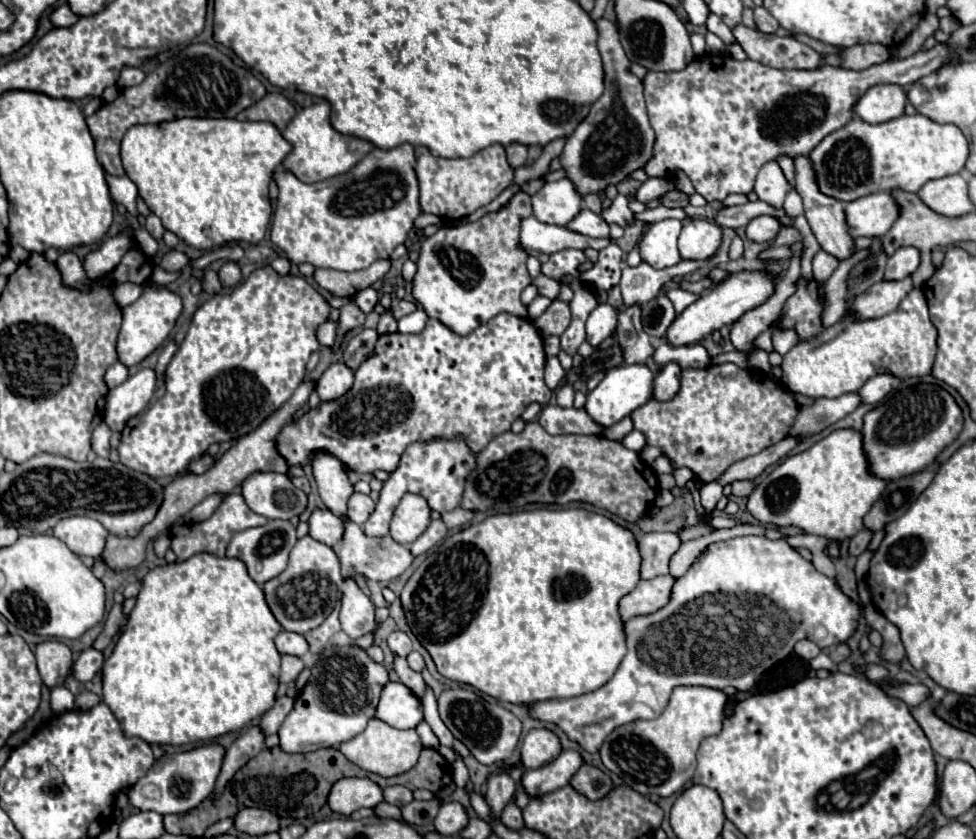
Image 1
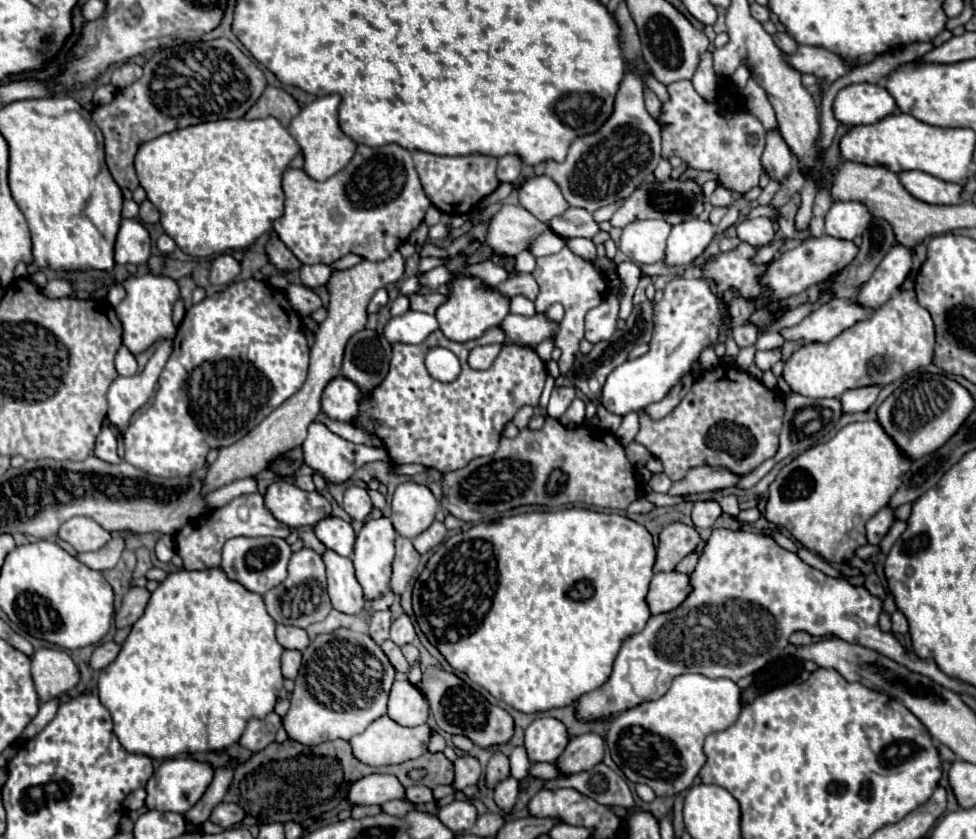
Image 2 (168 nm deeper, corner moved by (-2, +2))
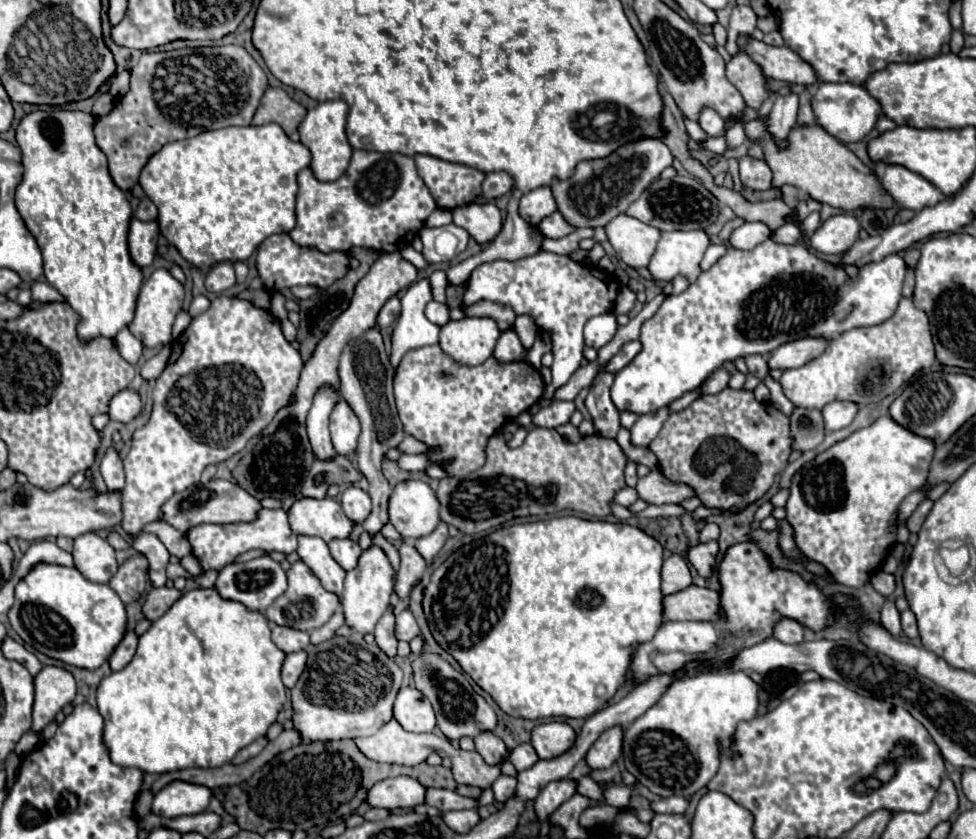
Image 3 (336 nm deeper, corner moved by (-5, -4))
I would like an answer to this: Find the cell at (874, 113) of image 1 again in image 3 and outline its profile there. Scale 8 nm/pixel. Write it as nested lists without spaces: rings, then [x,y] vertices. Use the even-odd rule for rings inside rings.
[[[819,83],[813,95],[813,111],[819,125],[827,133],[837,137],[841,143],[861,141],[875,129],[877,119],[883,115],[881,103],[875,97],[871,97],[863,85],[853,83]]]

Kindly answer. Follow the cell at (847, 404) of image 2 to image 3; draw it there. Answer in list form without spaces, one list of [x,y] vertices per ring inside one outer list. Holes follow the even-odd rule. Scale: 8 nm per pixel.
[[[833,401],[833,403],[825,405],[825,411],[823,411],[825,427],[829,431],[843,429],[855,419],[857,411],[859,411],[859,405],[853,401]]]

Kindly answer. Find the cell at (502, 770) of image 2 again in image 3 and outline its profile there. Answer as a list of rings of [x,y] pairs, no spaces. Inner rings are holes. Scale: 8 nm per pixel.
[[[481,733],[481,737],[475,737],[475,749],[487,765],[501,765],[507,755],[505,743],[493,733]]]

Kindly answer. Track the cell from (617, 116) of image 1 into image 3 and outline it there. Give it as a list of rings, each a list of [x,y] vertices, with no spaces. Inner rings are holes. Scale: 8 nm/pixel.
[[[641,137],[623,143],[617,151],[603,159],[581,161],[575,173],[561,181],[553,179],[551,189],[561,215],[573,227],[605,227],[611,219],[625,213],[625,209],[659,177],[659,173],[673,163],[669,147],[657,137]]]

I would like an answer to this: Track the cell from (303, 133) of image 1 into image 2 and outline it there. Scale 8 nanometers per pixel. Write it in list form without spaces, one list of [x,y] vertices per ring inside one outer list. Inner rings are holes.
[[[324,95],[316,101],[312,101],[308,107],[304,107],[290,125],[290,135],[298,141],[298,145],[304,151],[304,171],[316,179],[328,179],[330,175],[338,173],[346,163],[350,163],[356,143],[346,137],[338,125],[338,105],[340,105],[340,95]]]

